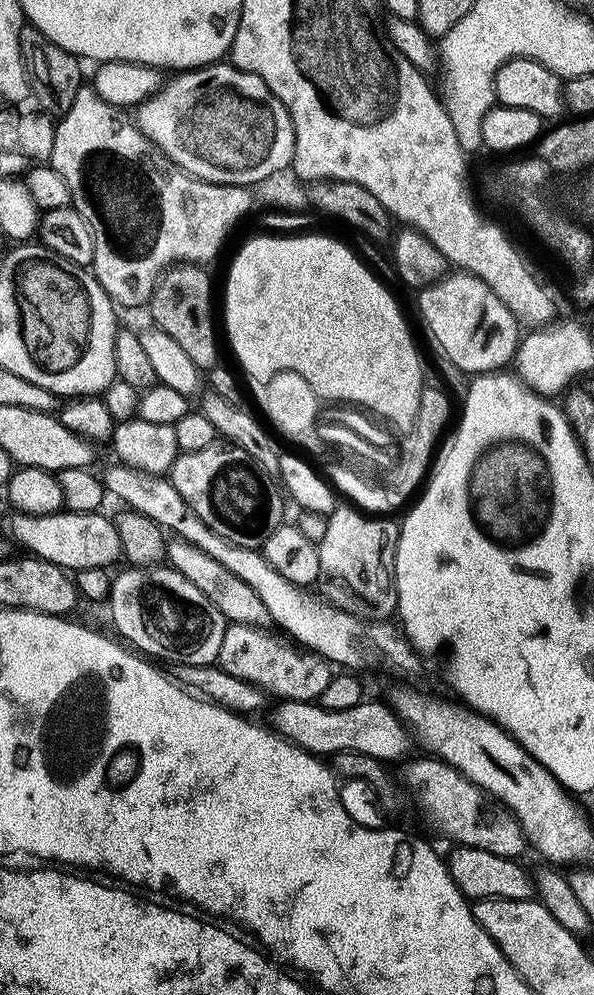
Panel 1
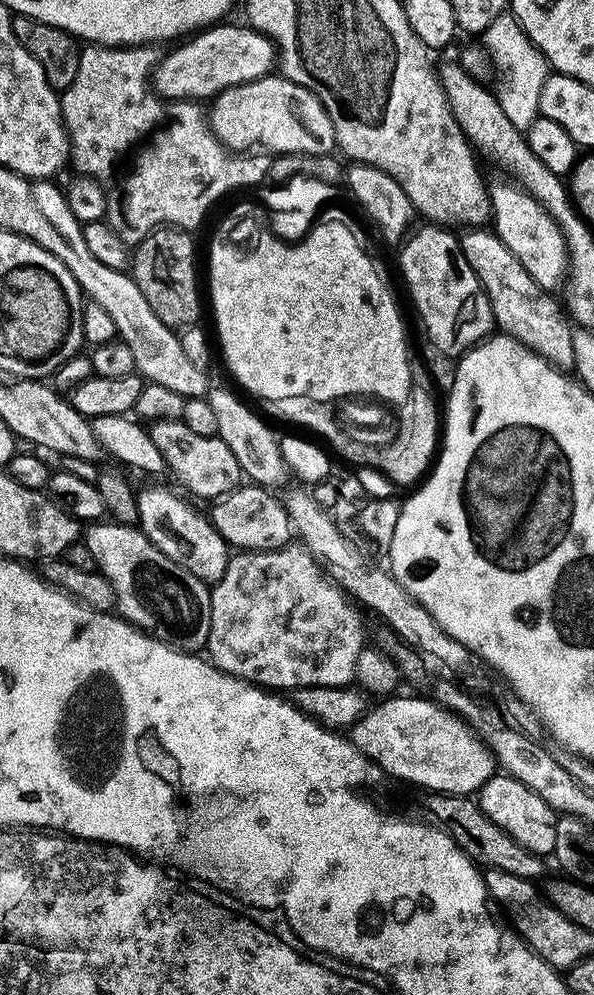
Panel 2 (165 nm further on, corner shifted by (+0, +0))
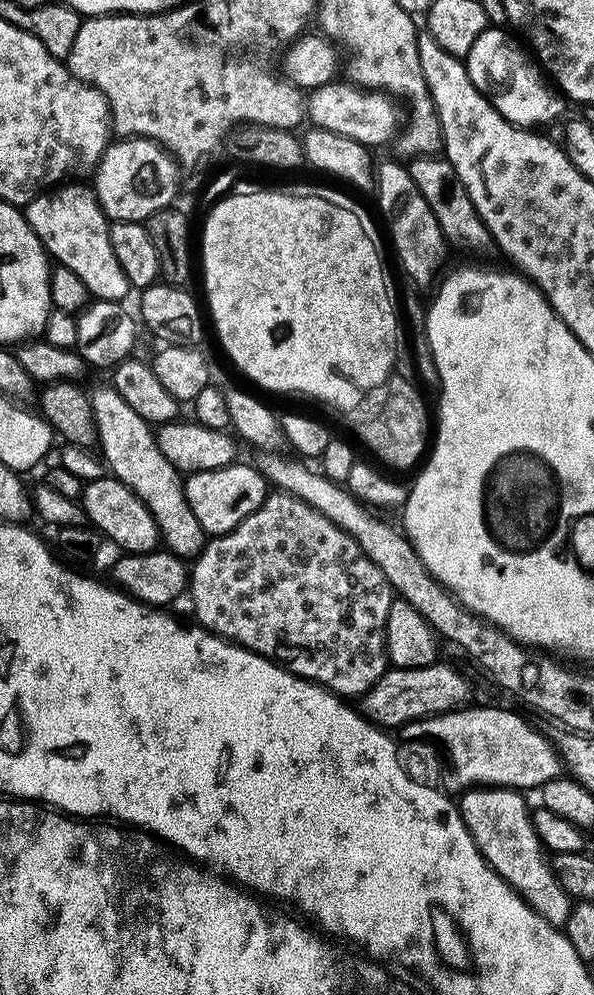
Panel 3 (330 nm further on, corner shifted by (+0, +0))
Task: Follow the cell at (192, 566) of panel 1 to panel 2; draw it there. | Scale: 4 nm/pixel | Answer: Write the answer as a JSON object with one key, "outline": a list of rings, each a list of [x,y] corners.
{"outline":[[[140,488],[136,494],[138,502],[138,527],[145,532],[166,558],[178,562],[194,578],[211,586],[217,584],[225,573],[230,555],[230,545],[224,541],[222,534],[212,525],[211,519],[196,509],[191,508],[182,497],[168,488]]]}

